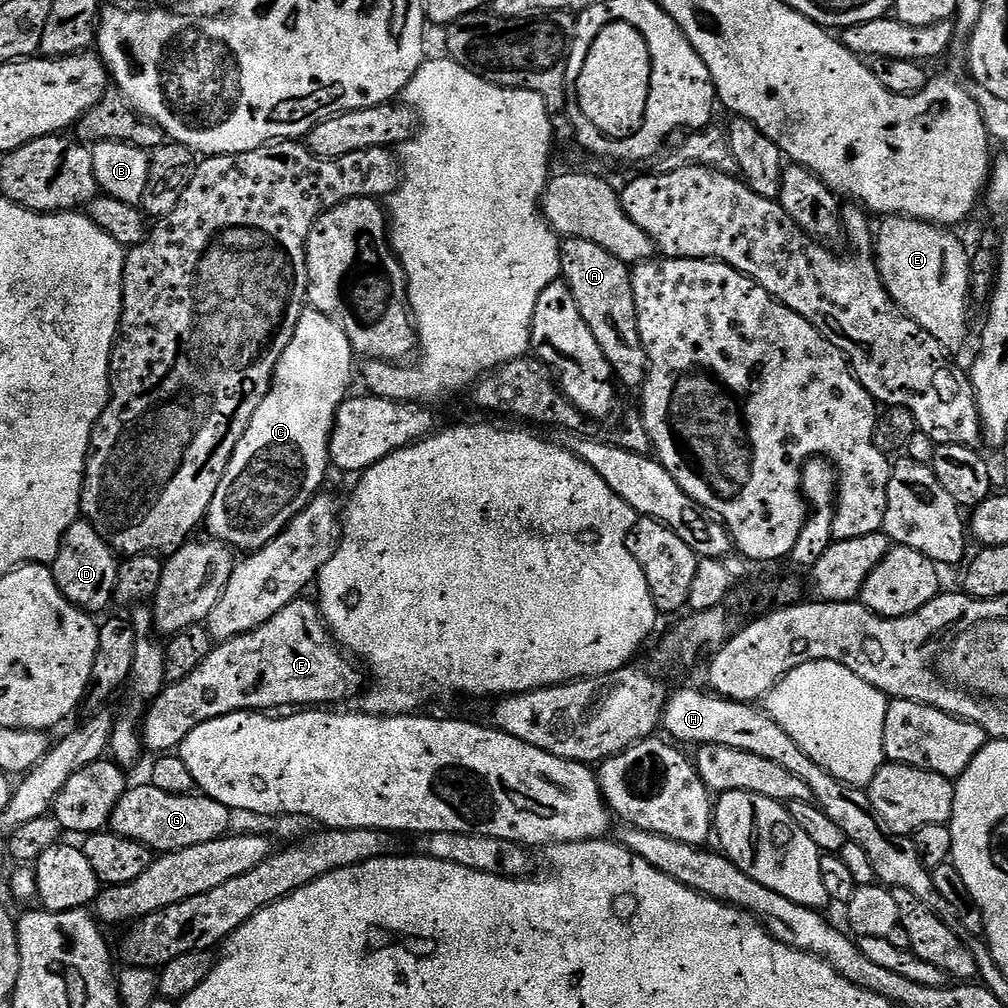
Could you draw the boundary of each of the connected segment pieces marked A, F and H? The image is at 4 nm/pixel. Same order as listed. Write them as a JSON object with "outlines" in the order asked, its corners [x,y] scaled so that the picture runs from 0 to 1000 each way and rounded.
{"outlines":[[[[565,234],[556,239],[556,273],[565,284],[565,292],[569,292],[577,315],[581,315],[585,331],[589,331],[589,339],[597,343],[597,351],[601,351],[601,359],[605,359],[608,374],[623,385],[638,386],[643,377],[643,352],[633,331],[624,263],[609,256],[605,248],[597,248],[590,240]]],[[[303,593],[288,596],[272,613],[231,635],[215,638],[208,653],[192,665],[192,669],[181,673],[181,677],[167,679],[163,686],[146,699],[141,715],[143,741],[151,748],[167,748],[178,743],[179,737],[200,716],[220,712],[229,706],[261,706],[290,704],[295,700],[337,700],[348,690],[356,691],[362,682],[362,668],[353,664],[354,656],[333,638],[325,626],[325,619],[316,602]]],[[[675,683],[664,689],[663,699],[659,701],[657,722],[664,726],[662,729],[672,739],[728,740],[728,744],[740,744],[744,748],[764,752],[764,756],[772,756],[772,760],[784,764],[784,768],[796,772],[796,776],[804,780],[807,795],[813,799],[815,805],[823,808],[823,813],[828,817],[835,819],[841,834],[855,839],[855,843],[863,847],[867,867],[874,878],[882,882],[903,883],[903,887],[915,891],[919,899],[927,902],[937,912],[938,919],[950,926],[956,925],[956,915],[946,903],[946,899],[942,899],[942,895],[938,895],[938,891],[935,891],[935,887],[927,883],[927,871],[915,851],[911,851],[908,832],[877,820],[871,813],[871,804],[867,804],[867,796],[863,796],[856,781],[836,778],[834,774],[815,764],[815,760],[812,760],[808,752],[801,750],[792,740],[792,736],[788,736],[788,732],[784,732],[784,728],[780,728],[780,724],[776,724],[776,720],[772,720],[772,716],[768,716],[768,712],[764,712],[757,701],[736,694],[719,694],[717,690],[698,687],[693,687],[690,683]]]]}

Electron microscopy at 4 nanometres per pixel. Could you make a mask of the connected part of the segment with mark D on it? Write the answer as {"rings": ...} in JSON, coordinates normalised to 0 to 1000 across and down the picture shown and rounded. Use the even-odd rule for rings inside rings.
{"rings":[[[77,514],[65,526],[60,539],[60,549],[50,561],[54,573],[58,577],[58,585],[74,603],[82,607],[96,609],[106,608],[107,598],[112,598],[117,577],[119,556],[116,549],[103,537],[98,524],[92,522],[88,516]]]}

